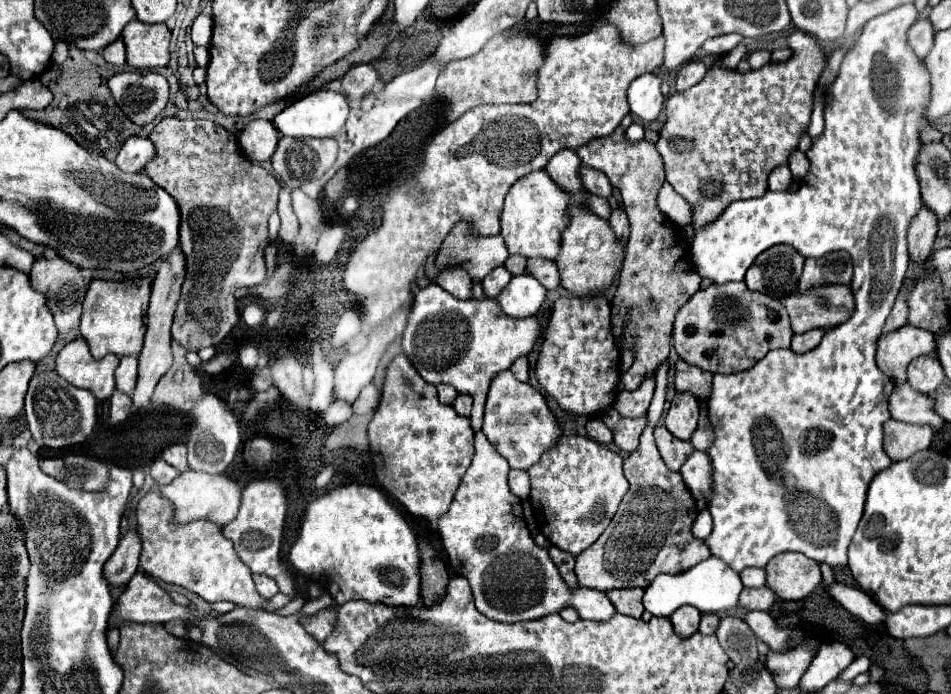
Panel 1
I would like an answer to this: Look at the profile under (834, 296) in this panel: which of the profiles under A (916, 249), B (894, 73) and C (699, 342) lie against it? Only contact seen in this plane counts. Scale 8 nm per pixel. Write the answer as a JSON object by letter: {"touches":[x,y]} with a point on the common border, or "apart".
{"A":"apart","B":{"touches":[853,310]},"C":{"touches":[788,316]}}

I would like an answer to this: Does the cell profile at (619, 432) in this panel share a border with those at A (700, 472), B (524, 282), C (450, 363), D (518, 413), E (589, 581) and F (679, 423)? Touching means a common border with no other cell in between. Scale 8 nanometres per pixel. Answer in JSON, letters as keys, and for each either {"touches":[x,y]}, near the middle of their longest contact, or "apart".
{"A":"apart","B":"apart","C":"apart","D":"apart","E":{"touches":[638,439]},"F":"apart"}

